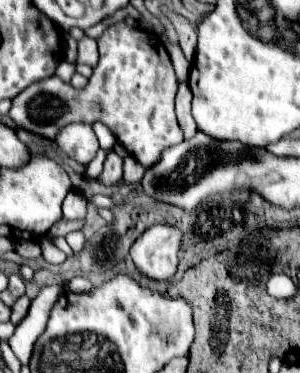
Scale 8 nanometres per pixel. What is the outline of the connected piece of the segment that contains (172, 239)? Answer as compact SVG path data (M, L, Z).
M150 226L132 246L130 256L136 268L154 278L168 280L176 274L178 250L182 246L182 232L176 226Z

